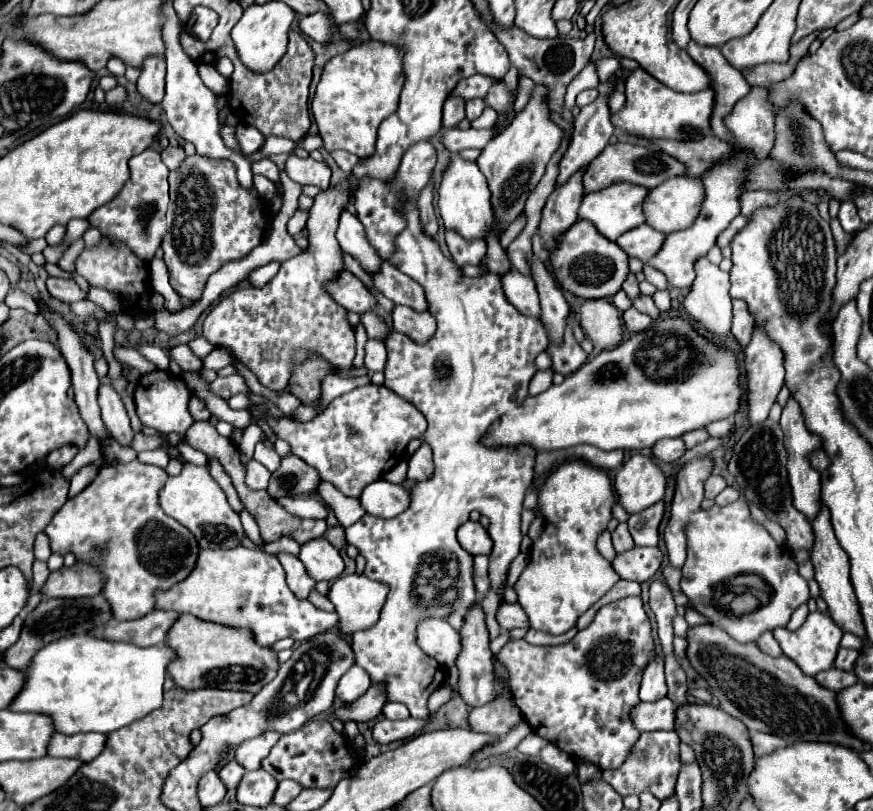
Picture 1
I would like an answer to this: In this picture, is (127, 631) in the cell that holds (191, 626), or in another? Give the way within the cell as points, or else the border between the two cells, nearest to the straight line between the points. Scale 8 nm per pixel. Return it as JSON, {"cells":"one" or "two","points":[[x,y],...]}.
{"cells":"two","points":[[166,643],[168,632],[170,631],[170,628],[172,628],[172,626],[176,623],[176,620],[178,620],[179,613]]}

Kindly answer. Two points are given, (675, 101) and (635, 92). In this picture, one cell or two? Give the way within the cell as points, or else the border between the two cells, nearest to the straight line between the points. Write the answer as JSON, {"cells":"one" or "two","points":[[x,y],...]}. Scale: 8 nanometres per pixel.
{"cells":"one","points":[[637,96]]}

